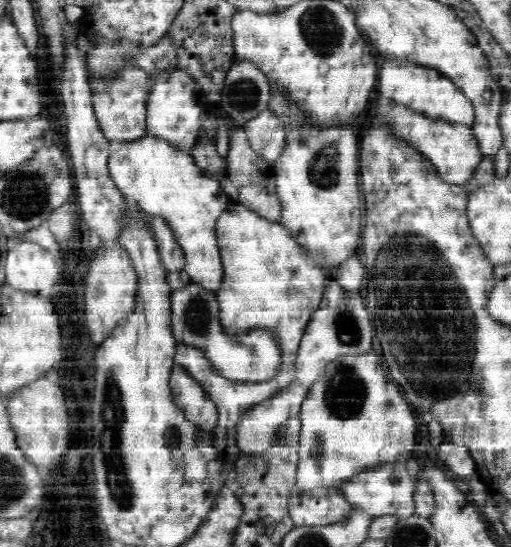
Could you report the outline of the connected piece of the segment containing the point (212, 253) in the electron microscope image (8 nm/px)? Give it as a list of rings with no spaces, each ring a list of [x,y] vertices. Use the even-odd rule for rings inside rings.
[[[153,136],[115,144],[108,164],[115,185],[126,199],[139,203],[145,212],[169,226],[185,254],[184,271],[192,281],[214,292],[221,290],[225,269],[216,223],[230,200],[219,179],[208,175],[191,153]]]

